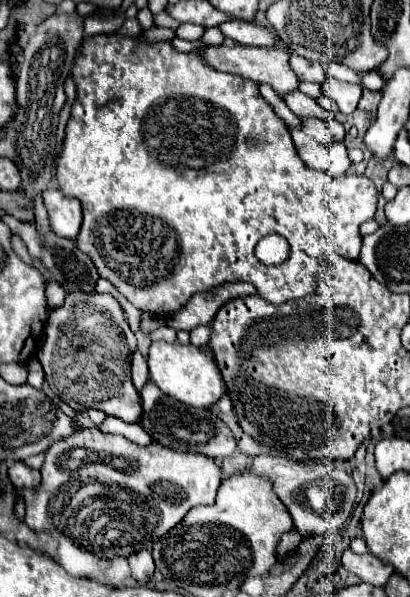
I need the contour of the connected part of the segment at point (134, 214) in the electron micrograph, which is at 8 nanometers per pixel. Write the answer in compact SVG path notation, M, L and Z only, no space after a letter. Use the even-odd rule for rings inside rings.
M119 33L85 37L77 51L71 75L77 85L77 99L73 103L71 117L69 117L69 123L65 129L65 139L63 139L61 155L57 159L55 179L59 183L59 191L71 199L77 199L83 207L83 225L81 225L81 231L77 237L77 249L85 251L85 255L89 255L93 259L99 277L107 279L139 311L145 311L151 315L161 313L165 317L165 315L171 315L173 311L181 309L189 301L189 297L193 297L195 293L211 291L211 289L217 289L217 285L237 283L237 281L255 285L257 293L263 299L279 305L279 303L285 303L291 299L303 299L315 291L317 267L319 267L321 255L337 253L347 259L359 257L359 247L361 247L359 225L363 221L367 221L369 217L373 217L375 209L377 209L377 191L375 191L373 181L367 179L365 175L331 177L327 173L309 169L299 159L287 125L275 115L275 111L269 107L269 103L265 103L265 99L261 97L261 93L257 89L257 83L243 79L239 75L213 71L197 55L179 53L171 47L171 43L147 45L147 43L141 43L139 39L123 37ZM251 135L265 137L267 145L263 149L251 149L247 145L247 137L251 137ZM269 233L283 235L289 241L291 253L283 265L267 267L255 257L257 243Z

